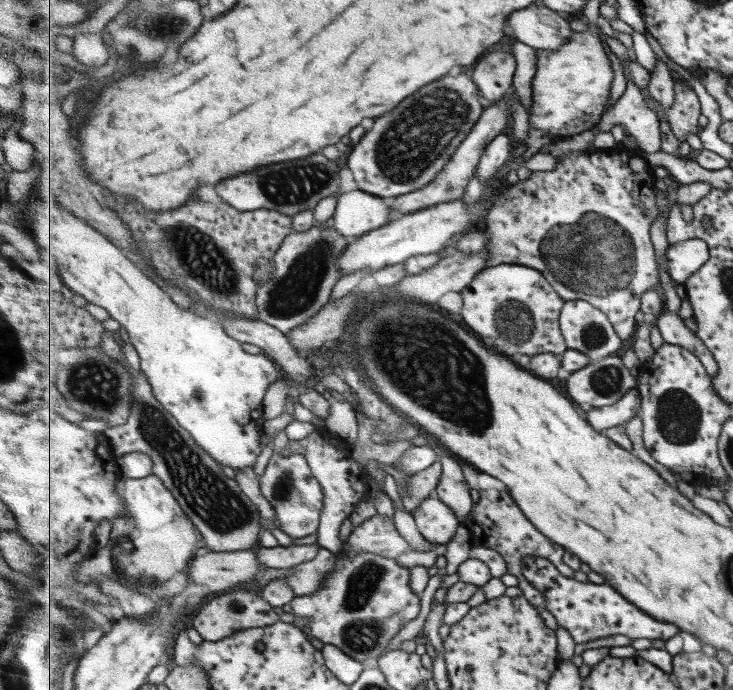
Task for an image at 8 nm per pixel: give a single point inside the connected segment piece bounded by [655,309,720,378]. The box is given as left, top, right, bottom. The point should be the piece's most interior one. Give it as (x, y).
(674, 331)

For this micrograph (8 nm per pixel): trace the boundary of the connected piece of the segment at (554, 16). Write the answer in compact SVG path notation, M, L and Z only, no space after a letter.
M527 6L511 14L509 26L517 41L535 49L561 49L575 33L569 26L570 19L559 16L557 11L544 6Z

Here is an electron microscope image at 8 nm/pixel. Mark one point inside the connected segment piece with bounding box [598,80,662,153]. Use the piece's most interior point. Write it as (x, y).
(643, 124)

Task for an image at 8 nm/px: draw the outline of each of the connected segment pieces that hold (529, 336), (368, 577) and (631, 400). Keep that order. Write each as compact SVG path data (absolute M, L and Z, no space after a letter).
M499 264L499 266L483 268L468 288L463 289L462 295L463 308L458 315L459 319L463 318L463 323L467 324L469 331L483 338L483 342L491 350L511 357L518 354L532 357L545 352L562 355L569 350L560 326L560 317L566 299L553 289L553 285L549 283L542 271L517 264Z
M373 551L361 552L361 554L338 554L337 568L331 574L327 574L328 580L321 590L313 596L299 596L292 602L293 615L308 618L308 626L313 637L319 639L324 645L335 644L351 658L360 660L364 664L373 663L381 655L385 654L385 648L391 644L391 638L399 634L399 630L409 620L417 618L421 612L421 593L413 593L409 586L410 568L399 566L395 559L385 558Z
M631 389L625 397L609 406L586 408L587 422L599 432L606 431L613 426L628 423L640 414L642 398L639 389Z

